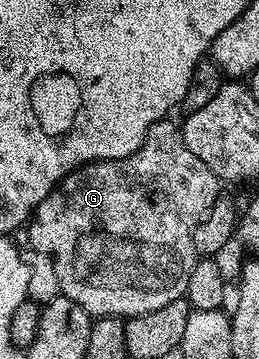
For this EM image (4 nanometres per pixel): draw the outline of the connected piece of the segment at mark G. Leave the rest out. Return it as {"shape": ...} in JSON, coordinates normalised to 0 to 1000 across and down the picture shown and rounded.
{"shape":[[[656,329],[625,331],[598,343],[568,365],[560,393],[529,426],[498,437],[463,443],[375,443],[363,454],[332,454],[320,465],[301,465],[270,487],[255,487],[220,518],[135,574],[131,591],[100,624],[104,666],[116,696],[174,705],[205,727],[205,749],[220,749],[220,783],[239,830],[297,838],[313,861],[328,861],[355,883],[394,883],[405,877],[440,877],[448,883],[502,883],[514,877],[556,877],[591,872],[591,861],[622,861],[653,850],[653,838],[683,838],[710,830],[722,819],[730,772],[745,760],[761,730],[761,702],[745,682],[745,638],[768,632],[768,618],[799,602],[799,588],[853,549],[853,501],[846,490],[761,437],[761,426],[730,426],[730,415],[707,390],[703,362],[687,351],[660,345]]]}

